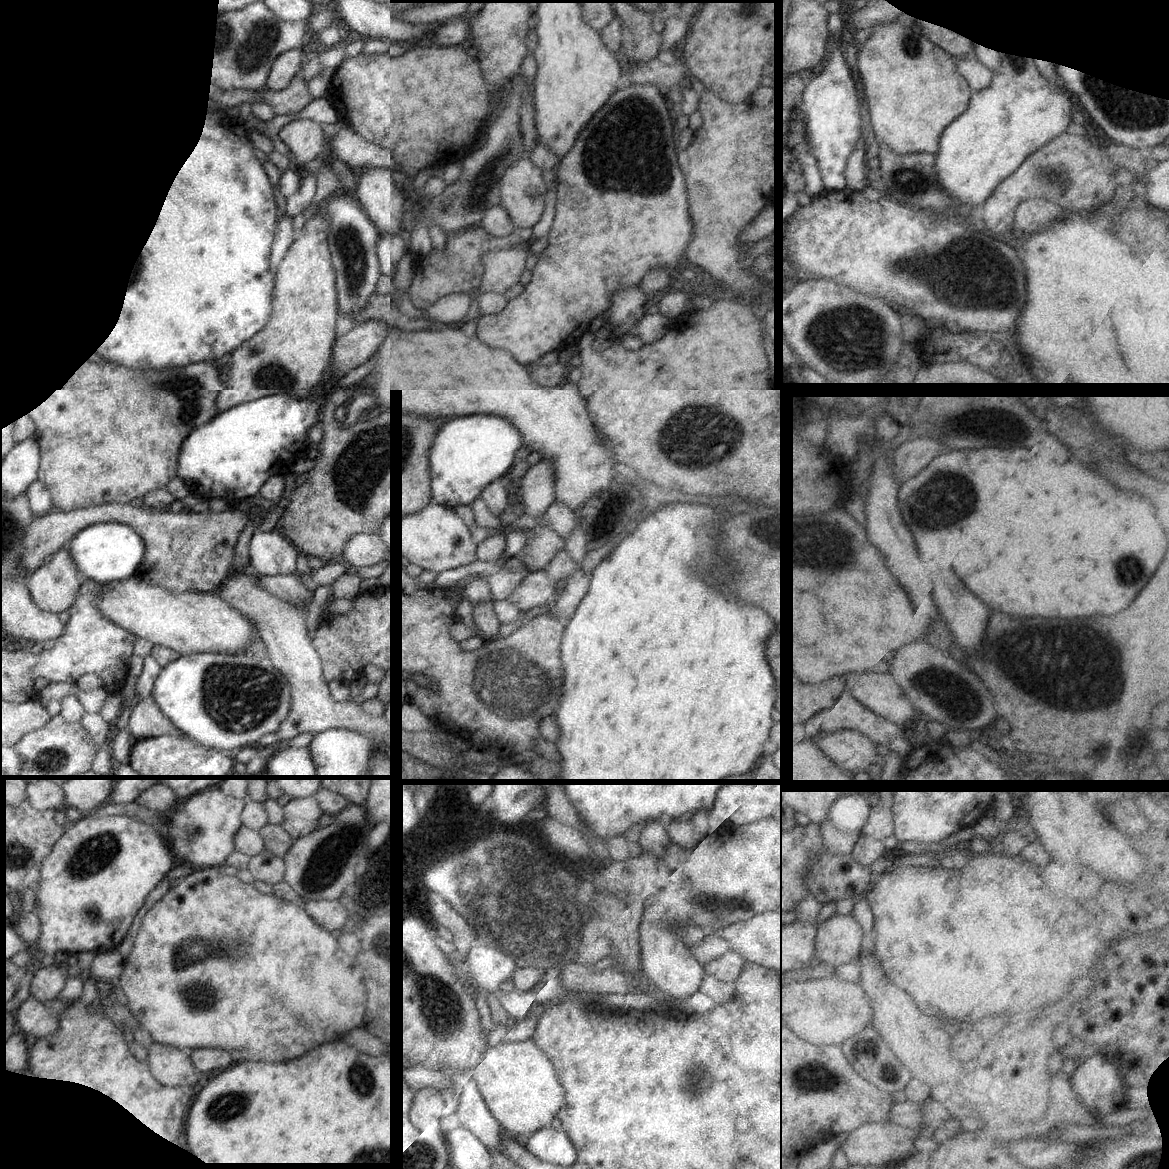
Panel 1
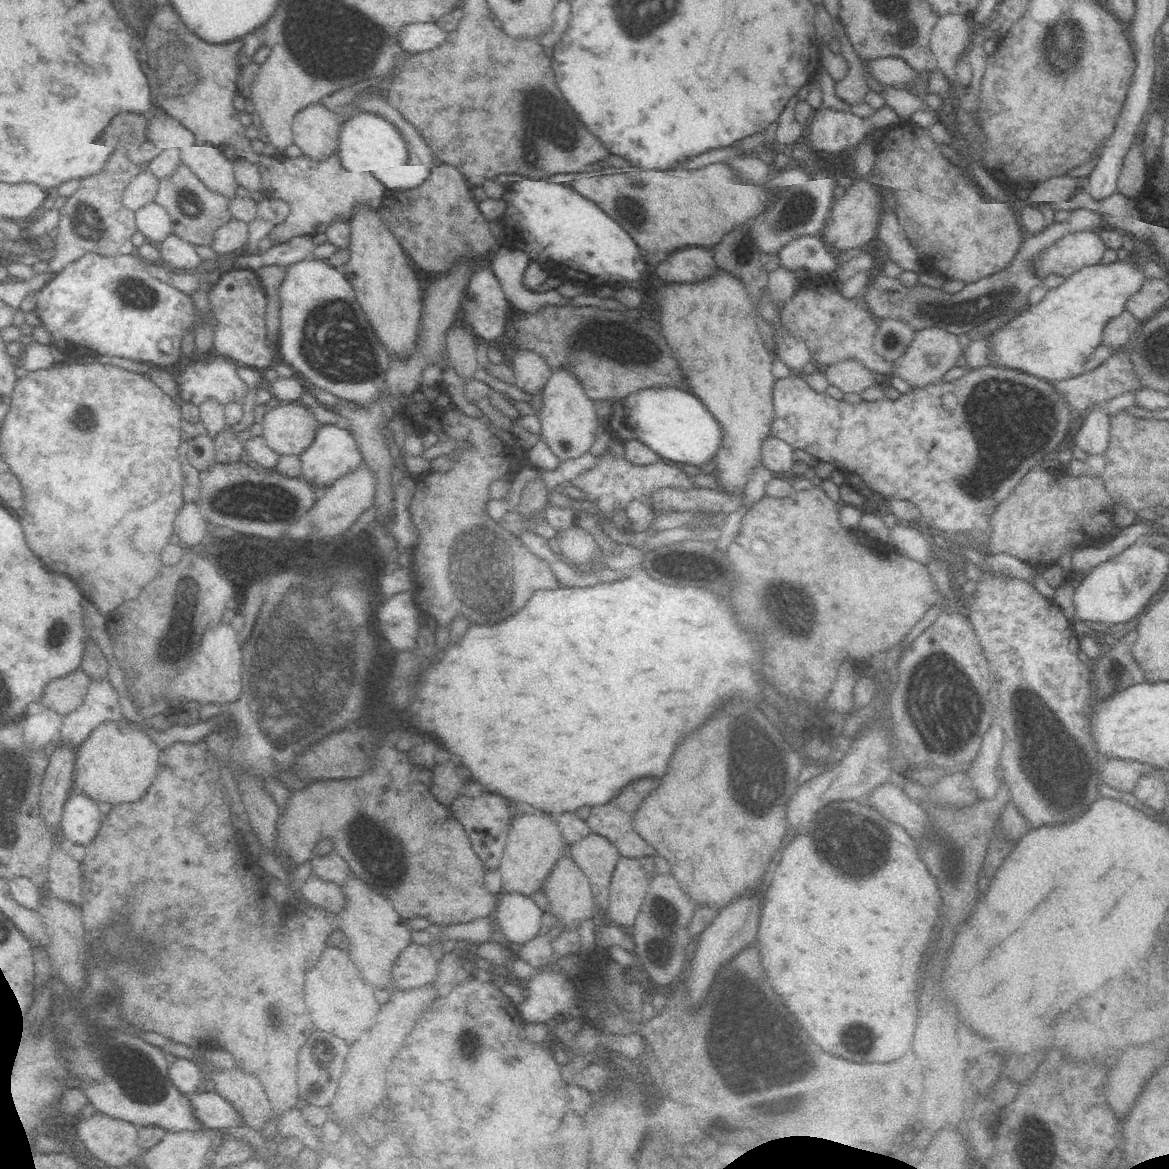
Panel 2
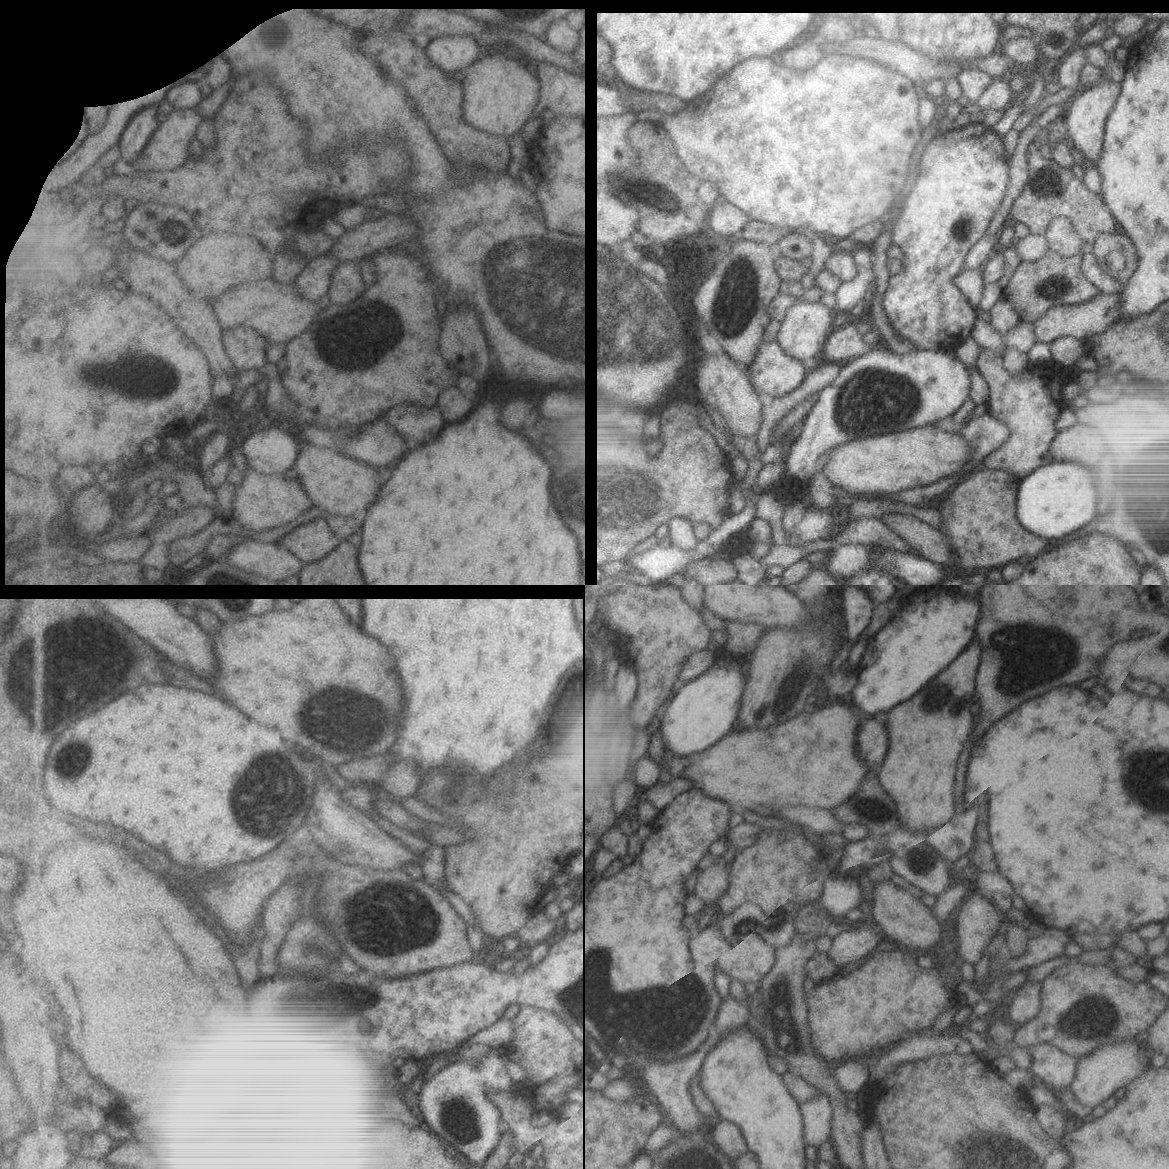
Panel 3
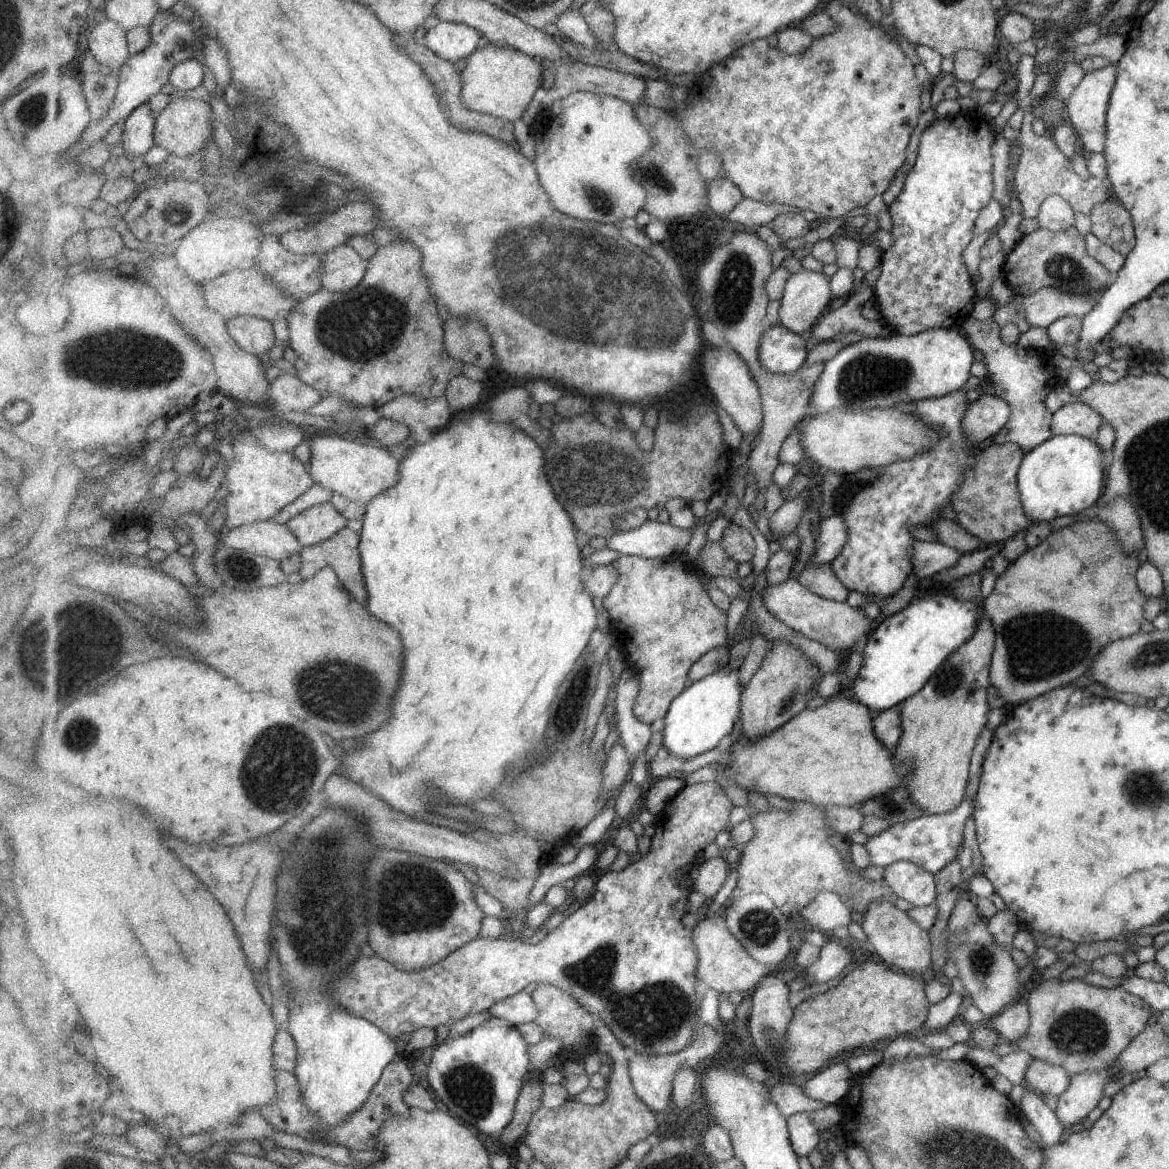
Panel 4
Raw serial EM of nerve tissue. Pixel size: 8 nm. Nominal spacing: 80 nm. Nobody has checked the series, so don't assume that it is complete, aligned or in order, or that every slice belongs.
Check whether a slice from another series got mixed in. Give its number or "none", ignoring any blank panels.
none

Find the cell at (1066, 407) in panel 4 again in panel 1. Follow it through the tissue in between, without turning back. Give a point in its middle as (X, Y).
(55, 586)

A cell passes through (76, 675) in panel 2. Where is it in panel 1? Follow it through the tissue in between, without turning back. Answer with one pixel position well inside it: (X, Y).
(425, 1112)

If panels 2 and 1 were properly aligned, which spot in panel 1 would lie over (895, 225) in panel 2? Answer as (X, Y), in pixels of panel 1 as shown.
(401, 160)

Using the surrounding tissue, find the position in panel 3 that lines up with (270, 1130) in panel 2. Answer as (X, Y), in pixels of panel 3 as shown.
(115, 167)

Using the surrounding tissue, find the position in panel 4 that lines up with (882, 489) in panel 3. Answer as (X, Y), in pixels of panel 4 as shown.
(881, 468)

